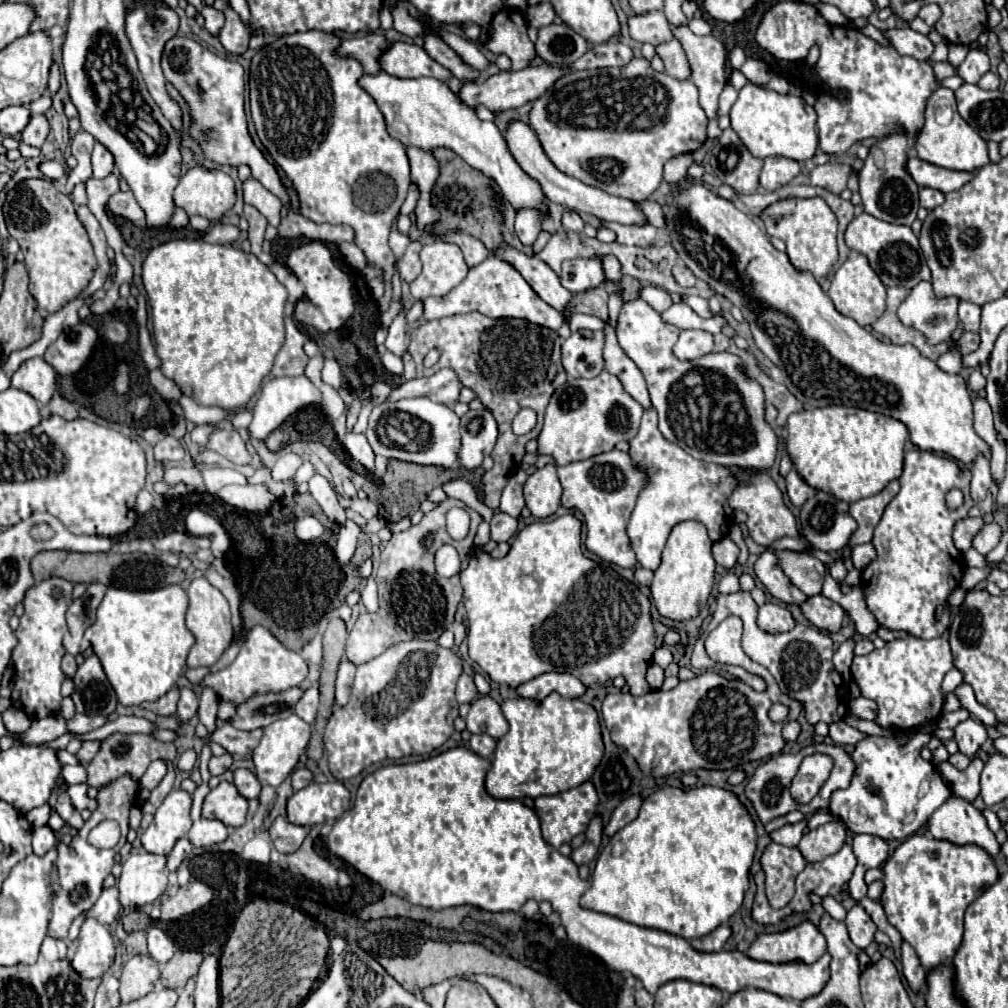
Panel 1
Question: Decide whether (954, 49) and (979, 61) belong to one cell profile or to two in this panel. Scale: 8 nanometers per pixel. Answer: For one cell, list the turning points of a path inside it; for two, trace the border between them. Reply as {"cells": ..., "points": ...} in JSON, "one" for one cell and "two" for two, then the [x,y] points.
{"cells":"two","points":[[957,68],[965,61],[965,58],[967,57],[967,54],[969,53],[970,49]]}

